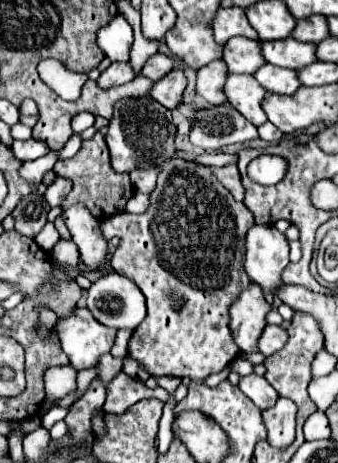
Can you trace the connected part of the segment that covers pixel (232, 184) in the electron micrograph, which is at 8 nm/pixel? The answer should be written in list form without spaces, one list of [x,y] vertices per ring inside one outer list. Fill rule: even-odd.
[[[226,165],[226,167],[212,167],[212,173],[216,175],[216,179],[232,193],[232,197],[236,201],[244,201],[244,187],[240,181],[240,173],[236,165]]]

